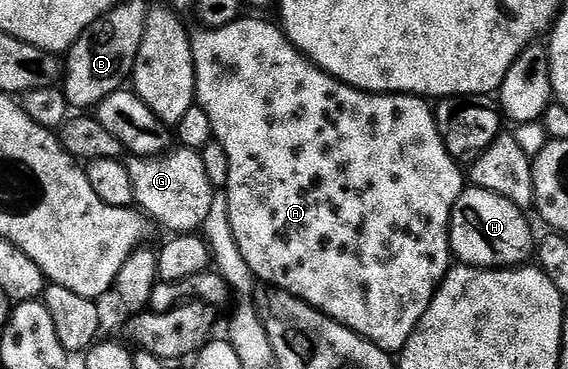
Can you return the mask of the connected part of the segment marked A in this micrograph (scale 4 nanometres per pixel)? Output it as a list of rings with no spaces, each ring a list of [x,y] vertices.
[[[238,17],[234,23],[228,23],[225,27],[201,29],[198,32],[198,35],[192,36],[197,74],[195,103],[211,120],[215,142],[226,150],[227,161],[230,162],[227,192],[231,230],[255,279],[262,284],[270,283],[270,288],[299,297],[304,303],[311,304],[316,311],[331,316],[336,323],[342,323],[355,334],[371,340],[379,349],[390,353],[401,352],[411,333],[419,325],[423,313],[427,313],[437,286],[451,266],[449,222],[453,216],[455,201],[467,187],[462,168],[451,157],[451,153],[447,153],[443,137],[439,137],[434,108],[424,98],[416,95],[361,91],[358,87],[340,83],[334,75],[329,75],[310,59],[306,59],[276,22]]]

